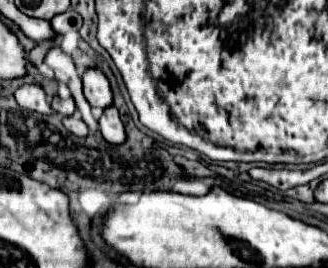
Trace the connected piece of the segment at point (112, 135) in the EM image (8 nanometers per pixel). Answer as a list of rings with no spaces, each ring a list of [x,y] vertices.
[[[113,105],[103,109],[103,115],[99,119],[99,131],[105,137],[105,141],[109,141],[113,145],[119,145],[125,141],[125,129],[119,119],[119,111]]]

